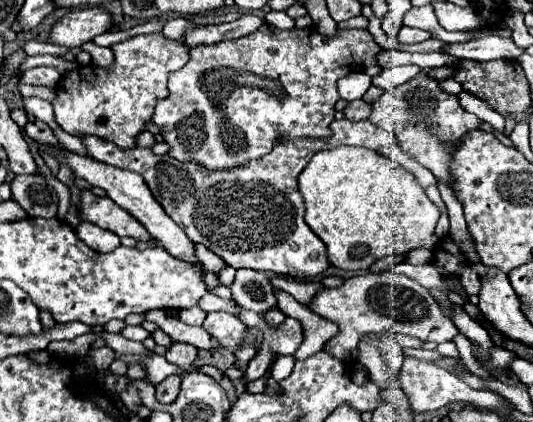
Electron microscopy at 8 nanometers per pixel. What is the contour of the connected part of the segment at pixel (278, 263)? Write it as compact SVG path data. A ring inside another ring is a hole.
M334 121L330 139L296 139L292 143L282 143L264 159L228 171L208 171L198 163L180 163L168 155L154 155L150 149L120 149L112 141L96 135L78 137L90 157L142 175L168 217L184 229L194 243L206 245L226 259L230 267L250 267L292 277L318 277L330 265L322 239L305 223L304 202L296 183L296 177L320 149L334 149L338 145L368 147L404 165L422 189L436 185L434 175L426 167L420 167L420 163L400 151L392 131L374 127L370 121Z

